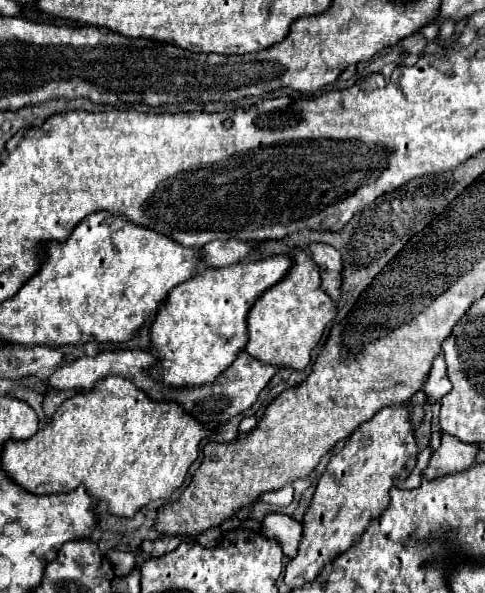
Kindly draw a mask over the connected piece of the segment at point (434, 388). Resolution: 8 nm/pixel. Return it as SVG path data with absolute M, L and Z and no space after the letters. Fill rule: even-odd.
M437 356L435 362L433 362L433 368L431 368L427 386L425 386L425 394L431 396L431 398L435 398L435 400L441 400L449 390L451 390L451 382L447 380L443 356Z

